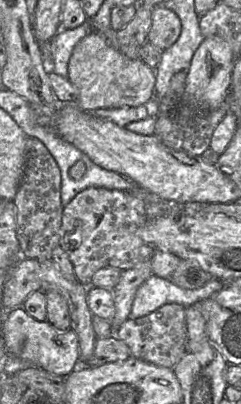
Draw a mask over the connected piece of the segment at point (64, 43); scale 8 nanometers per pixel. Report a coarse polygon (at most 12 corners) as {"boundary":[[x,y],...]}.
{"boundary":[[87,19],[61,29],[50,41],[56,74],[68,78],[77,43],[92,32]]}

